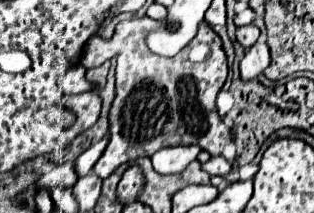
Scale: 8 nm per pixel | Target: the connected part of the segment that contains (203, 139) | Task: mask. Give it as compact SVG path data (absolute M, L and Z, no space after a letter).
M134 17L130 21L120 21L110 41L104 41L98 35L94 35L86 43L86 51L80 61L86 69L98 67L110 59L116 59L118 63L116 65L116 99L110 109L110 143L104 155L94 165L94 173L102 179L110 177L116 167L128 161L134 161L138 157L150 157L158 149L168 145L198 145L202 147L202 151L208 151L210 155L220 155L224 145L230 143L230 129L224 125L224 121L218 117L218 111L216 111L216 95L222 89L228 75L226 53L222 49L220 37L206 23L202 23L198 35L176 57L168 59L168 57L154 55L144 43L146 33L156 29L158 25L160 21L154 21L150 17Z

